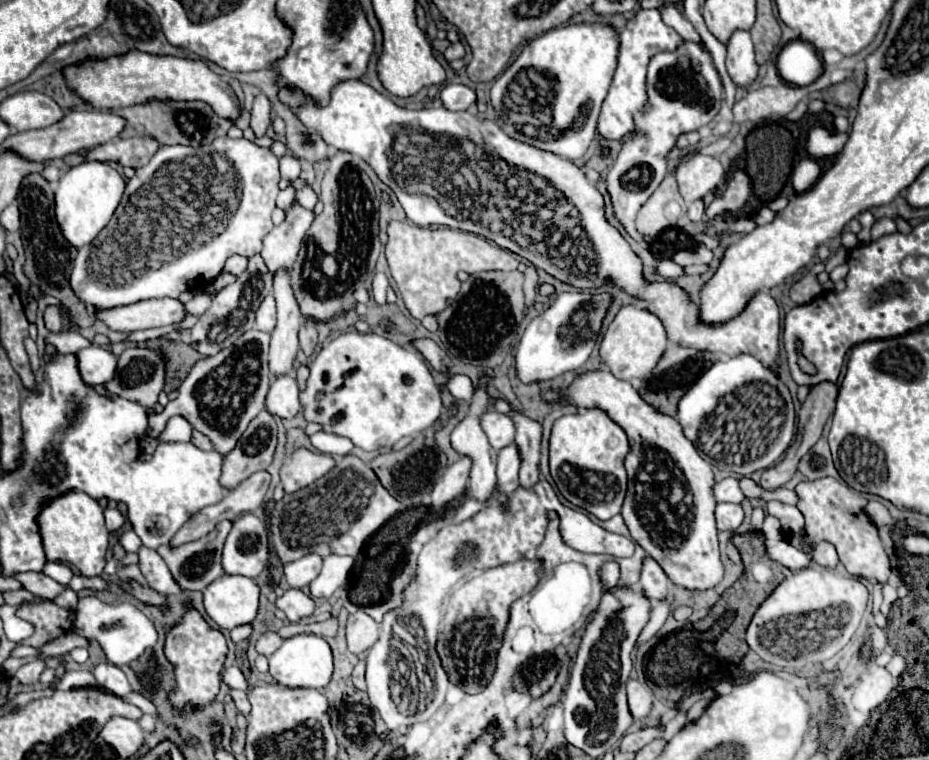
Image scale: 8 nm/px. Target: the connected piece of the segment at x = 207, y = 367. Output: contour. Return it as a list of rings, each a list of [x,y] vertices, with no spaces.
[[[256,328],[242,334],[232,348],[220,350],[218,354],[206,356],[198,360],[188,376],[180,384],[180,394],[176,400],[168,402],[162,412],[152,414],[148,418],[148,436],[158,438],[166,428],[166,422],[180,414],[184,416],[196,430],[206,434],[220,454],[230,452],[246,426],[254,420],[254,416],[264,410],[264,400],[270,388],[270,370],[268,370],[268,344],[270,334],[260,332]]]

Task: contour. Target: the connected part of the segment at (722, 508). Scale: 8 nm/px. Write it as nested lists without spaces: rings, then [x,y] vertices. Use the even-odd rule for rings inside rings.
[[[718,504],[716,506],[716,524],[718,530],[738,530],[744,520],[744,510],[740,504]]]

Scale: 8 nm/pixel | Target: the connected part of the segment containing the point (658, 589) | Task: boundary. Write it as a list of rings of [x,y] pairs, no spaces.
[[[646,556],[642,576],[640,576],[642,594],[646,594],[646,598],[650,600],[666,600],[670,594],[670,586],[672,584],[664,574],[664,570],[650,556]]]

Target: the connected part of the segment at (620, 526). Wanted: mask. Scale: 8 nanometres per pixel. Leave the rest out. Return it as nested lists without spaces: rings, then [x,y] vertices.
[[[616,514],[612,520],[606,520],[606,522],[600,522],[600,520],[596,520],[596,518],[592,518],[596,524],[600,524],[604,530],[608,530],[608,532],[614,532],[614,534],[622,534],[622,536],[630,536],[630,532],[628,532],[628,528],[626,528],[626,524],[624,524],[624,520],[622,520],[622,516],[620,514]]]

